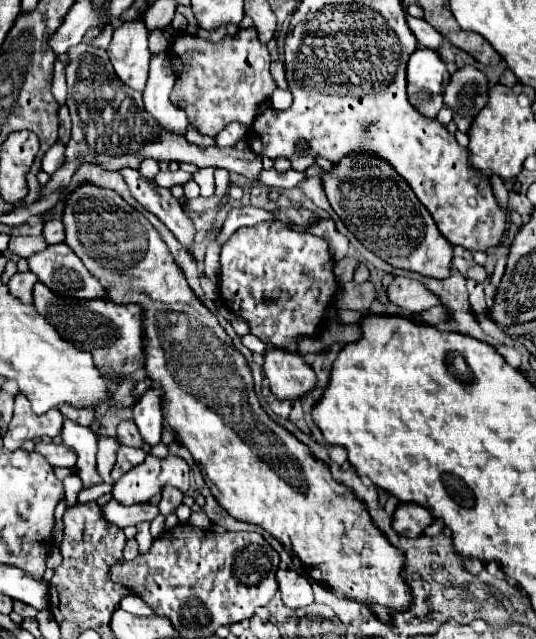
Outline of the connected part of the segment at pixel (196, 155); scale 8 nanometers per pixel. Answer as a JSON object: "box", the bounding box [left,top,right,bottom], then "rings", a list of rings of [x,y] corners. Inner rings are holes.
{"box":[50,31,262,193],"rings":[[[88,31],[78,43],[78,47],[72,47],[68,55],[66,65],[66,83],[68,83],[68,99],[66,105],[70,107],[72,115],[72,139],[66,145],[66,157],[60,169],[50,177],[50,193],[54,191],[66,191],[70,185],[70,179],[76,171],[76,167],[84,161],[98,163],[106,167],[108,171],[120,171],[124,167],[140,167],[140,163],[150,157],[156,161],[188,161],[198,167],[224,167],[228,171],[242,173],[244,177],[256,179],[262,161],[258,155],[254,155],[250,149],[238,151],[234,147],[224,147],[220,151],[206,151],[194,143],[188,143],[184,135],[174,135],[172,131],[162,131],[150,115],[146,115],[146,109],[142,107],[142,93],[126,87],[118,79],[118,75],[112,69],[112,63],[108,61],[108,55],[104,49],[98,49],[92,45],[96,39],[96,31]]]}

